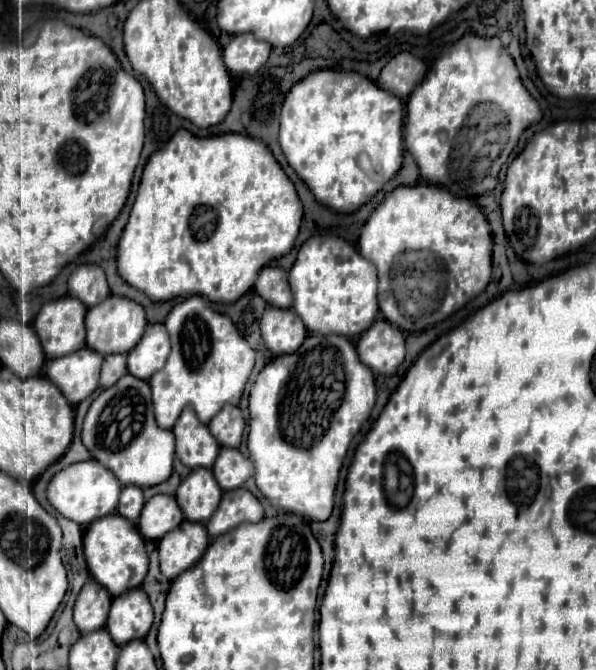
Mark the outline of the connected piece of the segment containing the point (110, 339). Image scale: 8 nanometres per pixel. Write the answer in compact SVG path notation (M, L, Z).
M110 296L98 306L90 308L86 314L86 346L96 350L102 356L108 354L128 354L136 342L140 342L142 334L146 328L146 316L140 304L128 300L128 298L118 298Z

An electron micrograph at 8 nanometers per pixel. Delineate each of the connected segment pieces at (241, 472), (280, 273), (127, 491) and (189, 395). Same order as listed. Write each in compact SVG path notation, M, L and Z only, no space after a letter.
M222 448L212 472L222 490L236 490L242 488L244 482L252 476L254 466L248 458L240 454L240 450Z
M268 266L260 272L256 288L254 288L268 306L280 306L290 308L292 306L292 292L288 286L288 272Z
M124 486L122 494L120 494L120 502L118 502L116 512L122 518L128 518L130 522L136 522L136 518L140 516L142 506L144 506L142 488L138 488L138 486Z
M190 296L176 304L164 322L170 334L170 356L162 370L150 378L156 422L172 430L184 408L192 408L200 422L208 424L224 404L238 406L248 376L254 368L256 352L238 334L232 320L212 310L202 296Z

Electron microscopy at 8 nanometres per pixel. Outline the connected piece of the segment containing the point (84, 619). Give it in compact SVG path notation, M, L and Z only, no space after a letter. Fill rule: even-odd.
M94 580L84 584L74 604L74 624L78 626L80 634L104 628L110 604L112 596L108 594L108 590L104 590L104 586Z

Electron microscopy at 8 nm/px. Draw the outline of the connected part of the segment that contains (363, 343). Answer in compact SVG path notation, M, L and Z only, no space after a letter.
M386 320L374 322L356 342L360 360L376 374L392 376L404 362L404 336Z

